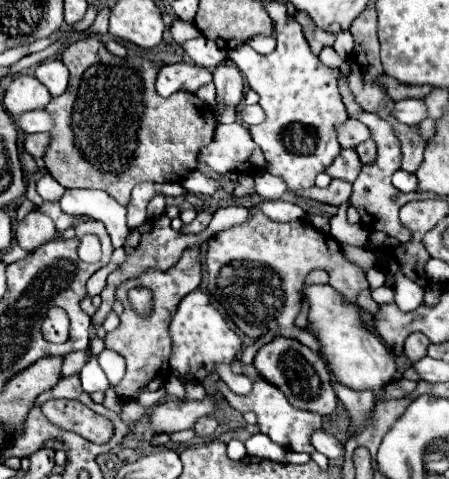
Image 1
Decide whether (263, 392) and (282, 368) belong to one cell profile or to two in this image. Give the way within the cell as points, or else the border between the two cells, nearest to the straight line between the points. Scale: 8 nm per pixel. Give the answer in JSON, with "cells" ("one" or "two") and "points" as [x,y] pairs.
{"cells":"two","points":[[261,377],[276,386],[276,388],[279,388],[294,408],[317,412],[321,414],[322,418]]}

